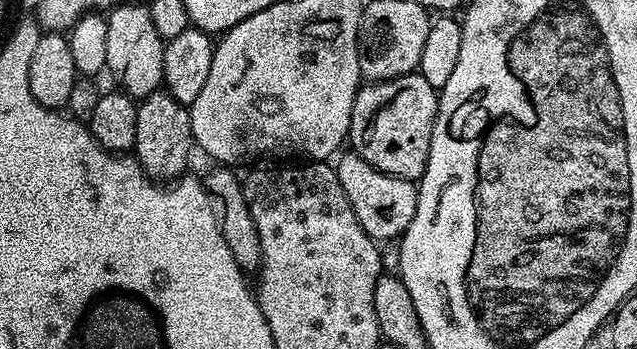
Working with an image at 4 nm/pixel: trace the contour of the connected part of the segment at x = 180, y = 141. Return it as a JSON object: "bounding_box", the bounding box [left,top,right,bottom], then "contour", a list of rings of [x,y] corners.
{"bounding_box":[133,88,194,180],"contour":[[[159,88],[154,93],[138,102],[136,116],[136,140],[133,153],[142,165],[146,177],[155,180],[173,180],[187,173],[186,165],[190,162],[190,150],[194,146],[190,111],[181,106],[165,89]]]}

